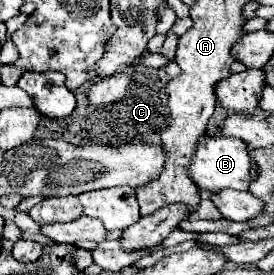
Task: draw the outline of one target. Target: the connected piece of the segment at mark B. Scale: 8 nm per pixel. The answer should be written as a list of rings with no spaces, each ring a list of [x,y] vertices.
[[[202,137],[198,143],[198,151],[190,165],[190,177],[202,191],[220,191],[220,189],[236,189],[236,191],[248,191],[248,185],[256,179],[256,163],[250,157],[248,147],[234,137]]]

